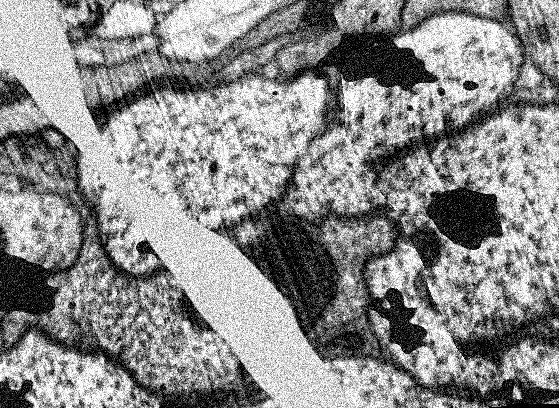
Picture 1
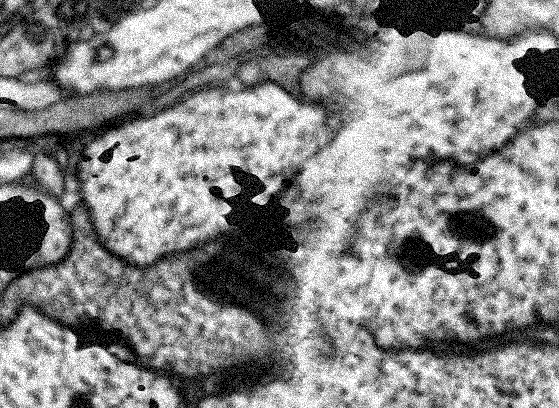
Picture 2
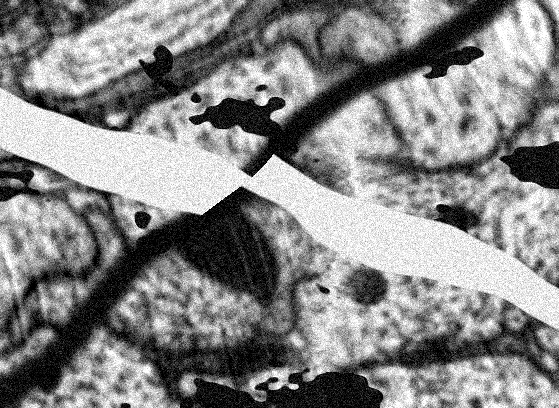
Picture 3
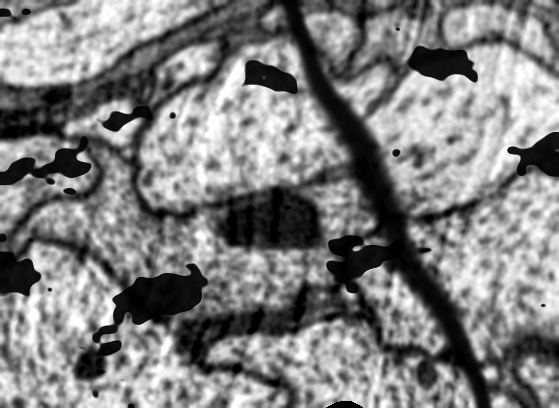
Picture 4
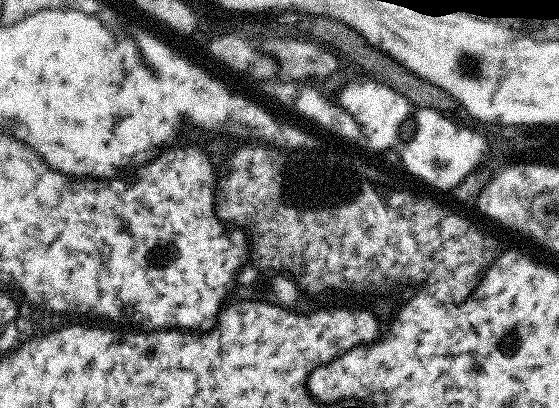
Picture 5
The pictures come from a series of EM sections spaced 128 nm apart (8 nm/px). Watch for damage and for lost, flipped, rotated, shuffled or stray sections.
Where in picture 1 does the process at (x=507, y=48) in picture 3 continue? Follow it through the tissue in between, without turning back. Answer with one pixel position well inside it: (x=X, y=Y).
(x=450, y=70)

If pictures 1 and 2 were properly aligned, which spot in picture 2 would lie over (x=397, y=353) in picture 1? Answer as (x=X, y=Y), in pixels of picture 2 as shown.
(x=372, y=321)

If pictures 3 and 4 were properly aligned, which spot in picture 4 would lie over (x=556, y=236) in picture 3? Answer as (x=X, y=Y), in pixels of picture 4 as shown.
(x=529, y=281)

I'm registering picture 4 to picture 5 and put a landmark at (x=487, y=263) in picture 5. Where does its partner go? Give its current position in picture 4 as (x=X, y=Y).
(x=116, y=266)

